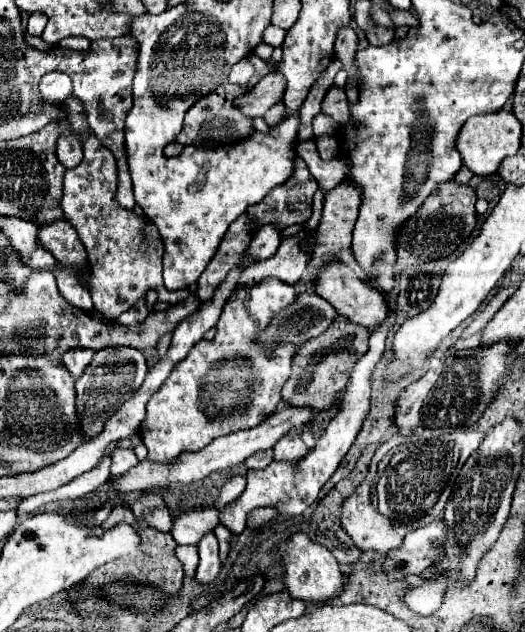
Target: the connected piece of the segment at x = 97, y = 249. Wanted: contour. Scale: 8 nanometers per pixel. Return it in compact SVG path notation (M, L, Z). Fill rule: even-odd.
M95 136L87 138L83 142L83 150L85 150L83 162L75 168L69 168L63 176L61 206L65 212L65 220L77 230L77 234L79 234L79 238L81 238L81 242L89 254L89 262L91 262L91 288L89 288L89 292L91 292L95 310L101 312L105 318L115 320L121 312L129 310L131 304L135 304L135 300L145 298L149 288L155 288L157 294L163 296L165 304L171 304L171 300L175 300L175 294L165 290L165 286L163 286L161 258L163 258L165 244L161 242L157 226L147 216L137 216L133 210L125 210L117 202L117 166L115 166L115 158L113 158L111 150L101 146L101 142L97 142Z

